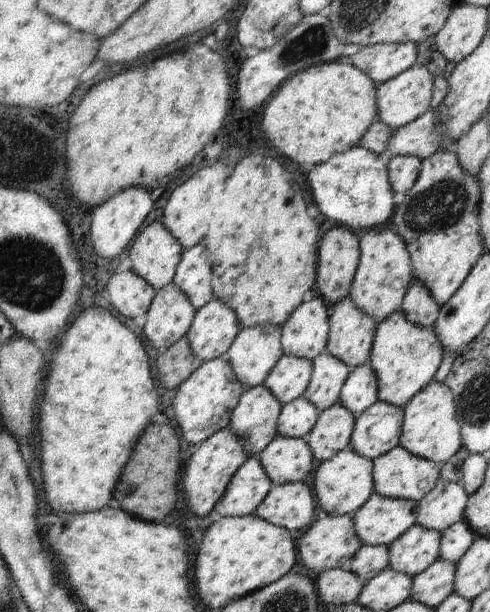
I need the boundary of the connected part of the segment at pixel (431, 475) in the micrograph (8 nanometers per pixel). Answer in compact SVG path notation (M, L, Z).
M402 446L392 448L388 453L373 459L374 492L393 500L403 499L419 502L436 485L440 478L440 465L420 456L412 455Z

